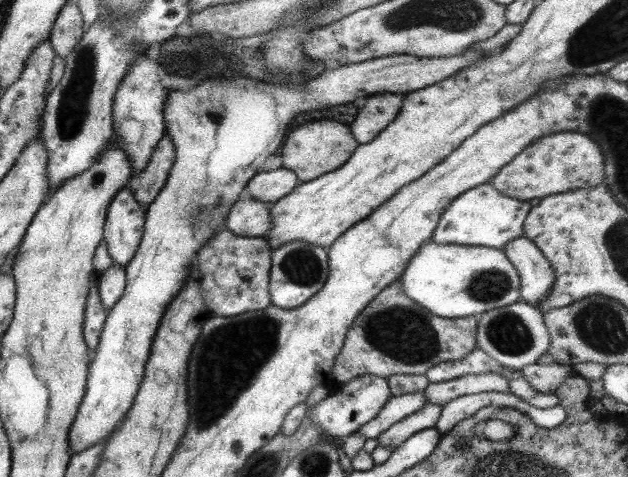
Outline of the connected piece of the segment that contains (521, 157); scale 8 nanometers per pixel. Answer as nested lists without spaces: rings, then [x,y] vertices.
[[[564,131],[546,134],[528,144],[501,166],[488,183],[507,197],[528,201],[567,190],[583,189],[605,182],[604,157],[599,146],[585,134]]]

